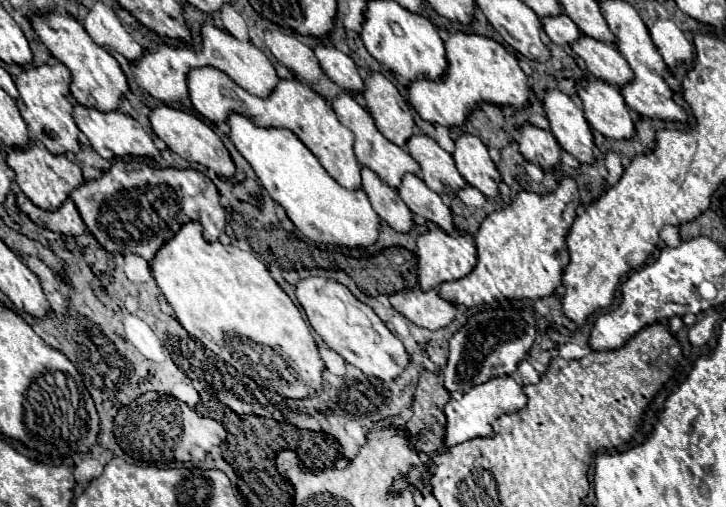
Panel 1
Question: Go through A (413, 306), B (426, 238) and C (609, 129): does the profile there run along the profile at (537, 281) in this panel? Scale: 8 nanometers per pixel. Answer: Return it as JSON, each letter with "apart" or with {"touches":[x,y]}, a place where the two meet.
{"A":{"touches":[445,298]},"B":{"touches":[471,269]},"C":"apart"}

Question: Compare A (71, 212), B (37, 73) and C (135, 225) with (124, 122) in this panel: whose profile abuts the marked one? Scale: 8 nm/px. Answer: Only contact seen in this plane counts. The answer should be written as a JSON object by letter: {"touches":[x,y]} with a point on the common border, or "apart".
{"A":"apart","B":{"touches":[75,121]},"C":{"touches":[136,156]}}

